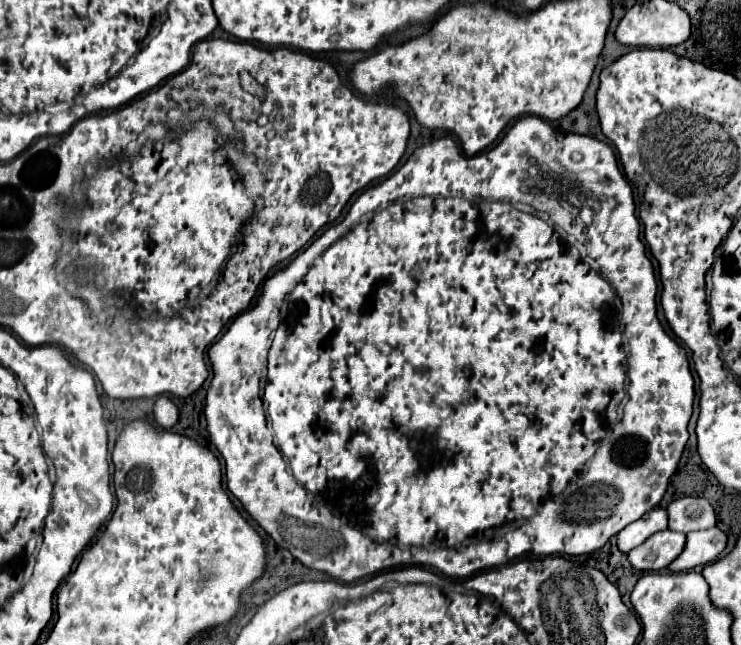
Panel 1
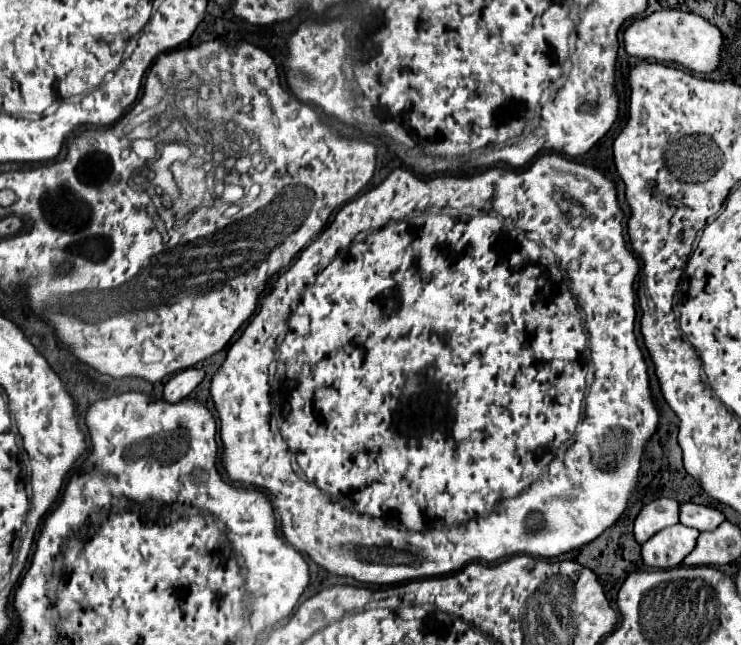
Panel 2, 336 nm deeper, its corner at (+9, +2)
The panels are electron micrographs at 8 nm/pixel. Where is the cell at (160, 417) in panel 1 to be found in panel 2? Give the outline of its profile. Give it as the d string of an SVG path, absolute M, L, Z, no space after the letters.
M195 368L183 370L183 372L175 374L175 376L165 384L163 400L165 400L165 402L171 402L171 404L175 404L175 402L179 402L179 400L185 400L185 398L193 392L193 388L203 380L203 376L205 376L205 372L203 372L203 370L195 370Z

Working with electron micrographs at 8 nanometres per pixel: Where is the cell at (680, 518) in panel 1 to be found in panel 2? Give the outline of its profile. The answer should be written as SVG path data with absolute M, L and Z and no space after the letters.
M683 502L679 506L679 522L695 528L695 530L715 530L721 522L725 520L725 516L709 506L699 506L693 502Z

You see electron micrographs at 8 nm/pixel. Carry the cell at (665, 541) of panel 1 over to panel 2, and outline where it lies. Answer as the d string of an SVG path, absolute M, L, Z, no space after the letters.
M675 524L663 528L641 546L641 558L651 568L675 568L695 548L699 530Z

